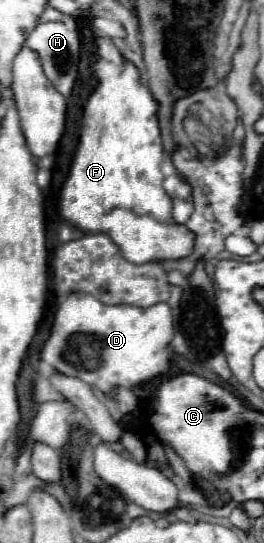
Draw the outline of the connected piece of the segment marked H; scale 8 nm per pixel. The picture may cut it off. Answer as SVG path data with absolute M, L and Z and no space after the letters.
M46 22L46 24L38 24L28 40L26 46L30 50L34 50L42 62L42 70L46 74L46 78L54 84L54 88L62 94L62 96L70 96L74 82L76 82L76 74L78 74L78 60L80 60L80 38L78 38L78 28L74 22Z

